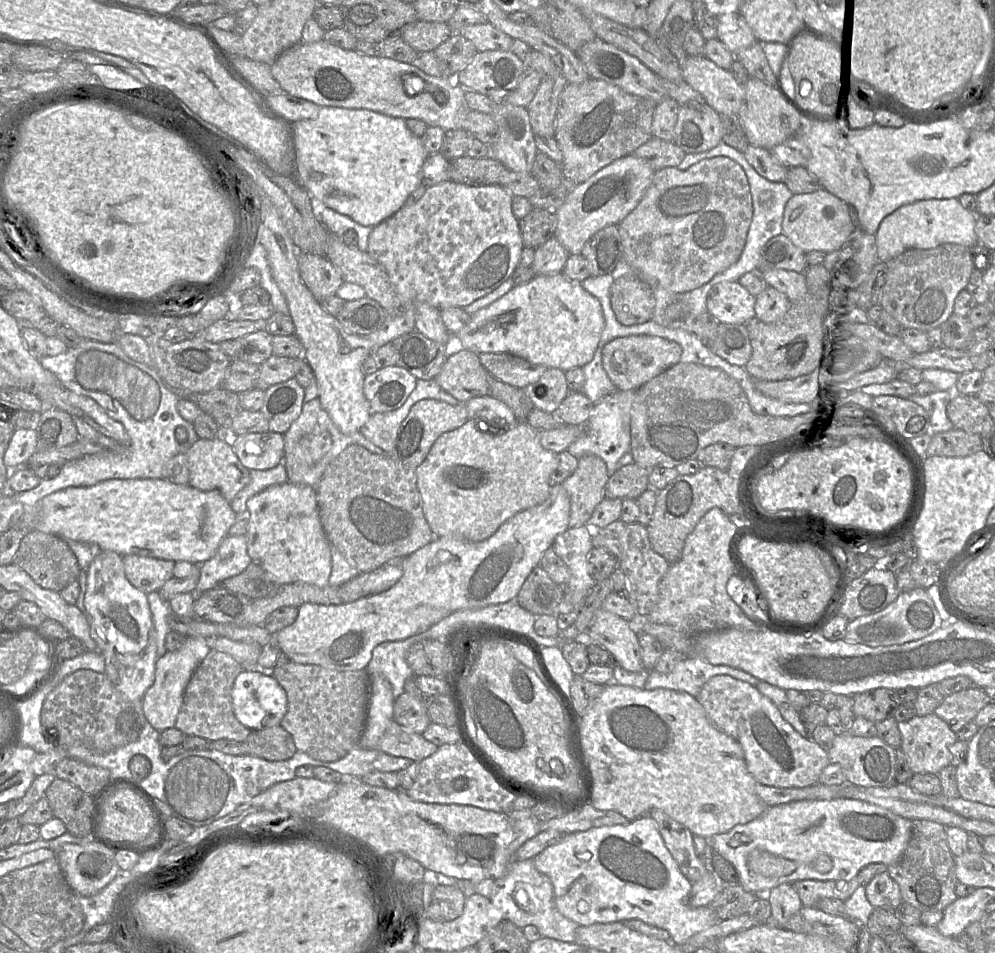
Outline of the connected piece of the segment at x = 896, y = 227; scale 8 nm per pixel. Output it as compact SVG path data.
M932 198L903 205L882 220L875 235L879 261L886 263L909 249L931 249L942 244L972 247L978 243L976 218L958 198Z

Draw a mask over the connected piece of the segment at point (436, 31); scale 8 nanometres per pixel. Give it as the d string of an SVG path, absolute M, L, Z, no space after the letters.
M417 20L401 33L400 37L417 52L433 51L452 34L447 22Z

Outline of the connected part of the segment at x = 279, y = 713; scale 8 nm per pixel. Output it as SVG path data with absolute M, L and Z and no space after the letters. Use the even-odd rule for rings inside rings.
M243 668L236 677L232 690L233 712L237 720L250 730L260 730L280 725L287 712L287 695L273 676L273 670Z

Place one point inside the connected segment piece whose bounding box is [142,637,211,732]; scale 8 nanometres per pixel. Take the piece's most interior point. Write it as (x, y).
(161, 703)

